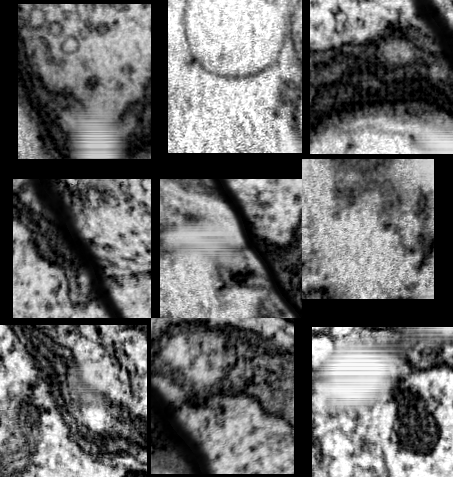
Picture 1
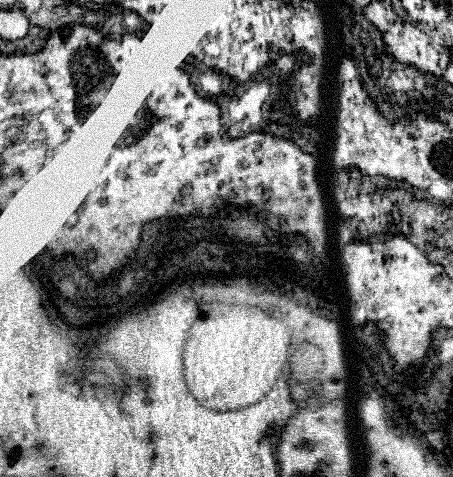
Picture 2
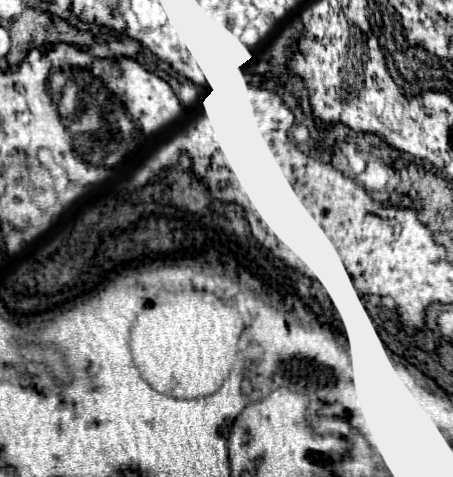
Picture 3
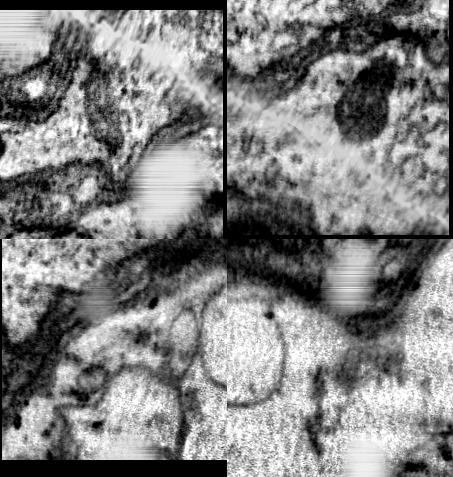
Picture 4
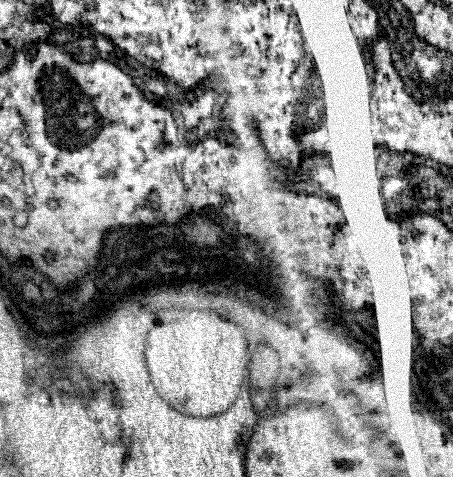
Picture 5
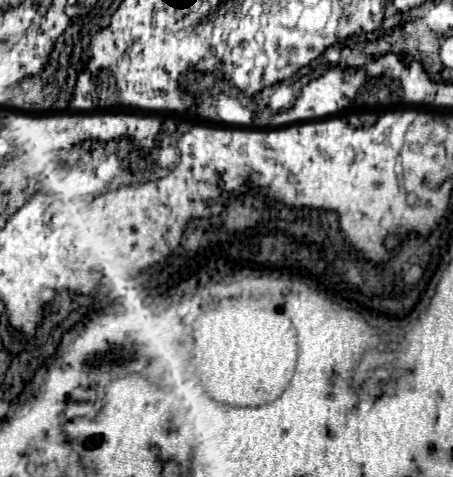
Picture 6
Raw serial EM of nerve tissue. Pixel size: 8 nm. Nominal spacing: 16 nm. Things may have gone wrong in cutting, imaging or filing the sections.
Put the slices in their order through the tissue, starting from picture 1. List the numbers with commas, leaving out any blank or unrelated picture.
1, 4, 5, 2, 6, 3

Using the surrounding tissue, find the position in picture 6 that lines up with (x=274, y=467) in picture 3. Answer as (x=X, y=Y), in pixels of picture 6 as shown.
(x=138, y=454)

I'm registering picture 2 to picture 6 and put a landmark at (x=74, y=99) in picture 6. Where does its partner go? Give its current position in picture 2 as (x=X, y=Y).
(x=361, y=83)

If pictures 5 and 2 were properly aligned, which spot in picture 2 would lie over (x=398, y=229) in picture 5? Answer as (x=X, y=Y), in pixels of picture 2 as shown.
(x=369, y=252)

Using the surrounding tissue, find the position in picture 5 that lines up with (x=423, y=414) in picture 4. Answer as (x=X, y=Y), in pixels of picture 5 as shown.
(x=7, y=431)

